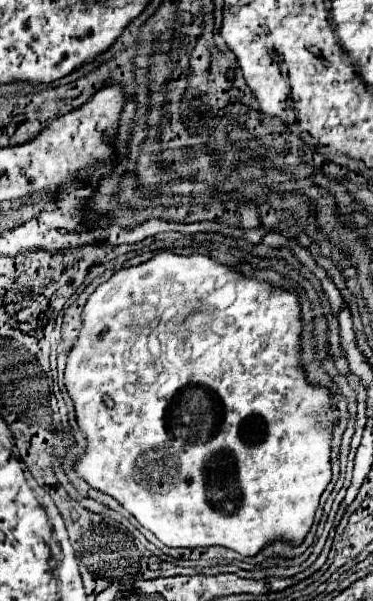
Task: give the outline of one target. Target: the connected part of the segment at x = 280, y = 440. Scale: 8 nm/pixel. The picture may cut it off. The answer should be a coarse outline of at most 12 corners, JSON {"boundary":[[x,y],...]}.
{"boundary":[[160,252],[84,306],[78,476],[166,546],[300,544],[296,294]]}

